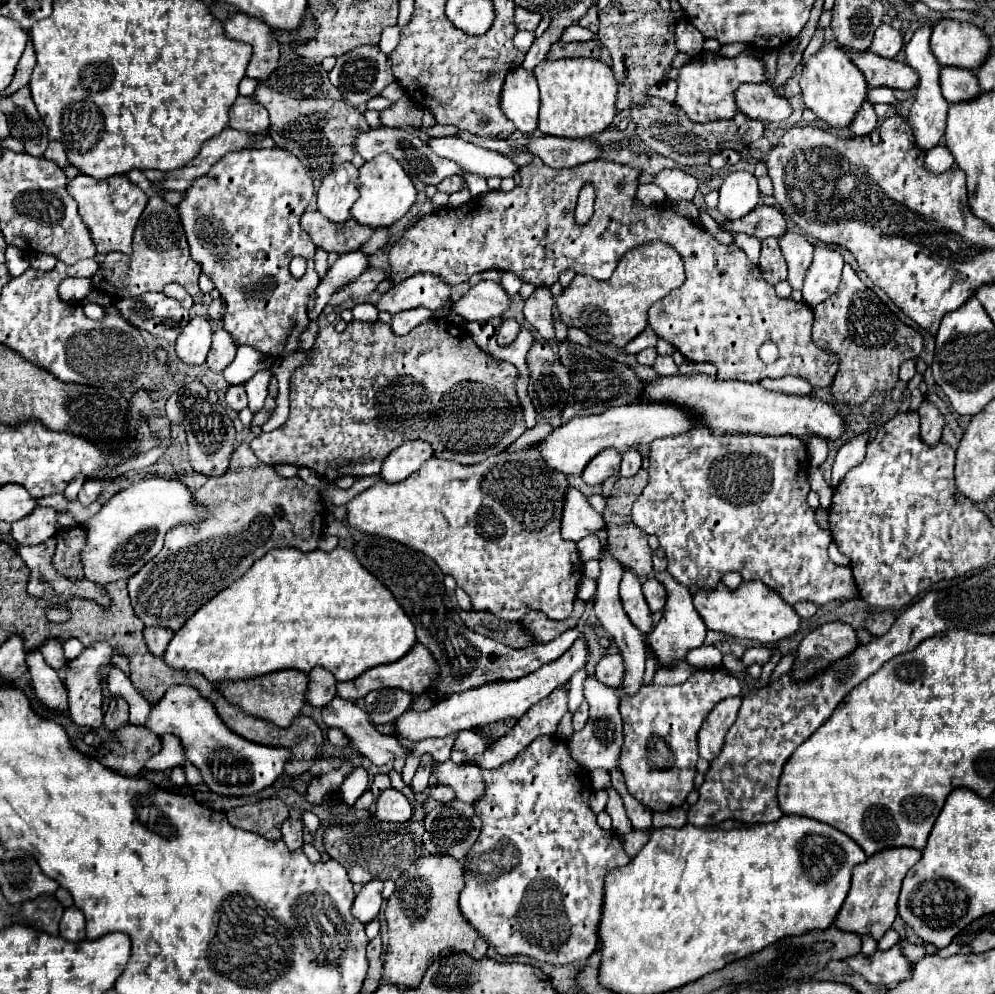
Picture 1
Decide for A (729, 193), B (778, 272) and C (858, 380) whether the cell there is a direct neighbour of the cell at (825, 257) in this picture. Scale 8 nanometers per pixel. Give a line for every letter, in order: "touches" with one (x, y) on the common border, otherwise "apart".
A: apart
B: apart
C: touches (835, 290)

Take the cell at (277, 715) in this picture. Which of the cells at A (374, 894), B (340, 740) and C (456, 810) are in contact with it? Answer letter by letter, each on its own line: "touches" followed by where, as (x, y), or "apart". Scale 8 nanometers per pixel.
A: apart
B: apart
C: apart

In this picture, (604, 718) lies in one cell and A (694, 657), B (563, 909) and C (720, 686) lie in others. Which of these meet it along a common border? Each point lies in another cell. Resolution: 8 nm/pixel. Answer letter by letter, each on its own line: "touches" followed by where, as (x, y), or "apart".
A: apart
B: touches (575, 759)
C: touches (622, 729)

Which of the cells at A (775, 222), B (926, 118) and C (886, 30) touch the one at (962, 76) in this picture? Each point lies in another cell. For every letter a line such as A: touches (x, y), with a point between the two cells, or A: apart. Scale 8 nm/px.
A: apart
B: touches (940, 87)
C: apart

